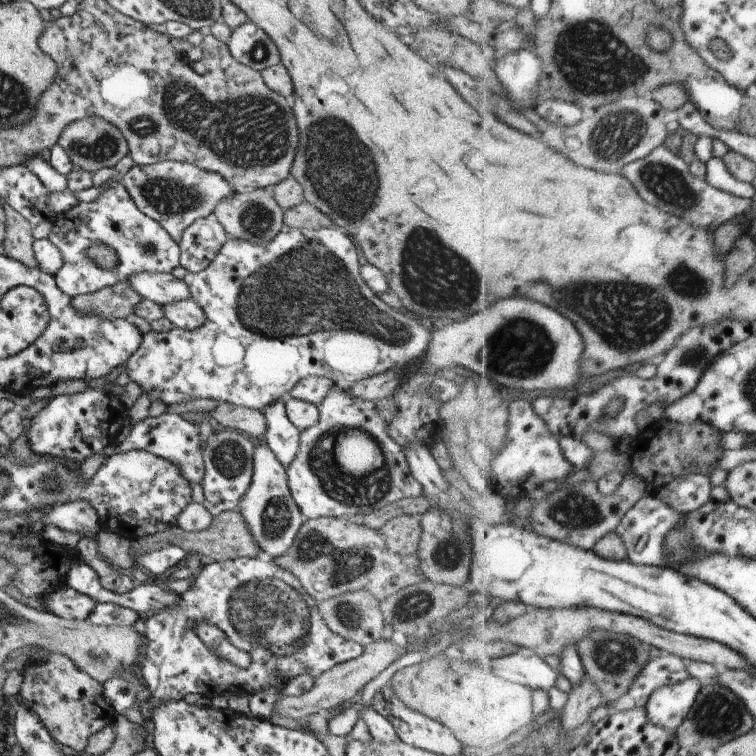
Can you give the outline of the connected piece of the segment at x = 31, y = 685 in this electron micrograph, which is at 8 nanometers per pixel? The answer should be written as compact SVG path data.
M50 653L46 660L37 662L28 662L22 670L24 676L22 680L19 696L21 704L26 705L33 713L39 716L39 719L48 729L50 736L58 743L68 745L77 753L84 752L89 736L100 732L106 725L112 725L118 712L104 698L103 684L94 680L88 673L82 672L67 656L60 653Z

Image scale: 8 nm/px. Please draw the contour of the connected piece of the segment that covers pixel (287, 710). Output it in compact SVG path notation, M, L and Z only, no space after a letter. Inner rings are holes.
M383 638L375 640L364 647L363 653L358 658L333 666L321 674L308 692L301 695L282 696L275 702L274 709L286 718L306 718L316 713L332 714L356 700L370 680L386 670L392 662L396 662L402 654L410 651L412 650L407 650L407 645L401 646Z

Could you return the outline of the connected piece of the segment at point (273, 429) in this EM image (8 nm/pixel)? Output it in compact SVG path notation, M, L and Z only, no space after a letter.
M278 399L263 410L267 422L267 447L285 468L294 460L299 447L300 431L292 424L285 411L285 402Z

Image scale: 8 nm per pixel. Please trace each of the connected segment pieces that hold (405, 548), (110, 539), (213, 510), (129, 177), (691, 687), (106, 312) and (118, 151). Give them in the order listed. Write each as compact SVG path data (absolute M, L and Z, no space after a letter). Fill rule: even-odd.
M403 514L387 521L380 529L386 546L399 555L416 554L422 536L421 518L420 514Z
M104 529L96 534L95 540L99 553L108 564L122 568L133 568L135 562L132 552L129 550L131 540L119 537L116 533Z
M221 429L209 437L203 450L205 471L200 483L205 496L203 505L214 517L222 511L233 511L239 508L239 502L246 494L253 477L255 448L254 438L232 429Z
M160 161L148 166L135 164L122 177L121 183L136 206L146 216L157 220L178 244L188 226L195 220L212 216L221 200L237 193L221 174L182 161Z
M695 676L678 684L659 688L647 704L652 722L676 732L696 706L703 688L702 680Z
M120 281L93 293L78 295L71 300L71 303L76 310L88 314L107 319L126 319L134 314L136 305L142 299L144 298L128 281Z
M100 117L77 120L63 128L57 142L70 157L74 166L91 173L104 167L114 167L118 160L129 153L129 146L122 133L113 124Z

